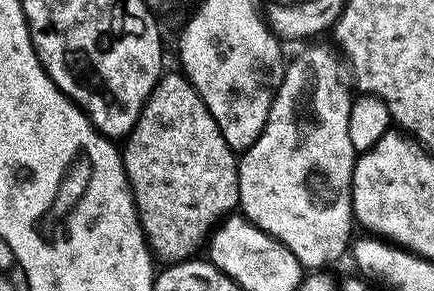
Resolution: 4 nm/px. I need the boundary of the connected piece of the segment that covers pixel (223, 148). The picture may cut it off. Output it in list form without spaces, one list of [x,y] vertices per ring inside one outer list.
[[[174,70],[174,72],[169,72],[167,71],[158,77],[158,84],[148,94],[146,101],[142,103],[138,121],[134,123],[134,128],[130,131],[129,136],[125,137],[120,151],[122,154],[122,165],[134,195],[134,205],[138,211],[138,221],[142,227],[142,233],[146,235],[146,243],[150,245],[151,253],[159,261],[177,262],[197,257],[199,255],[198,247],[201,244],[203,247],[209,241],[214,229],[238,208],[238,156],[230,149],[228,142],[224,142],[224,134],[220,134],[220,126],[216,126],[216,118],[212,118],[212,114],[208,114],[208,106],[204,106],[200,94],[192,87],[189,80],[182,75],[181,71]]]

